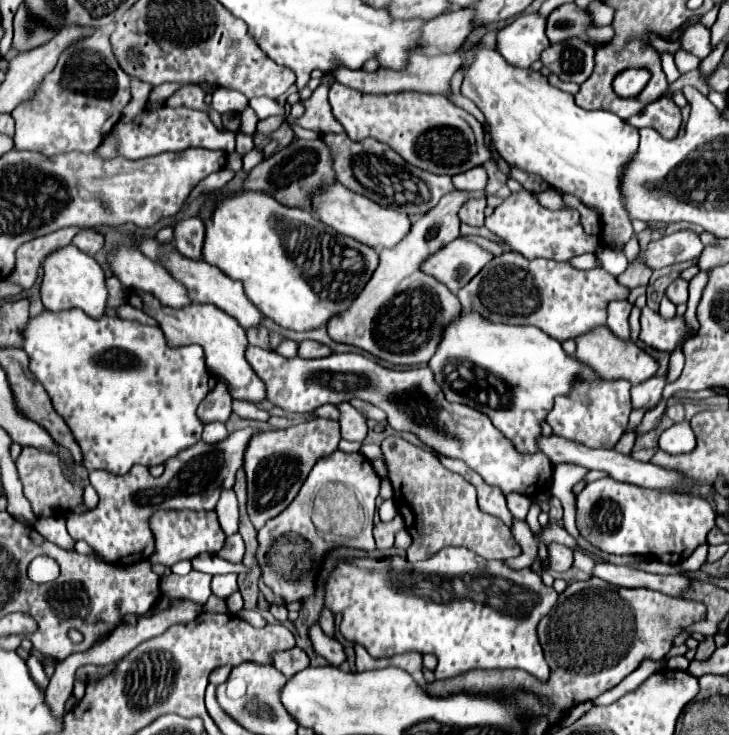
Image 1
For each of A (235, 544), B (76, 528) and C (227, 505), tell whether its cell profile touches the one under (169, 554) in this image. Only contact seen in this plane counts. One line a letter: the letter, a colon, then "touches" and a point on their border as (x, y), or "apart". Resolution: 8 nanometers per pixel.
A: touches (222, 546)
B: touches (168, 509)
C: touches (219, 523)

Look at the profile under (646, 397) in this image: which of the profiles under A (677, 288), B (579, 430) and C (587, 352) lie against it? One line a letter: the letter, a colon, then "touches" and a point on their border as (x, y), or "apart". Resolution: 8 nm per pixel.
A: apart
B: touches (630, 398)
C: touches (643, 381)

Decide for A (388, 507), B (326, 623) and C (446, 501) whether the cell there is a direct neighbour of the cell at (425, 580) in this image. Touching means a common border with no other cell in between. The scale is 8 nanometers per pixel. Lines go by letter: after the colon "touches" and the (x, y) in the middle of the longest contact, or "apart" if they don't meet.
A: apart
B: touches (331, 611)
C: touches (456, 546)

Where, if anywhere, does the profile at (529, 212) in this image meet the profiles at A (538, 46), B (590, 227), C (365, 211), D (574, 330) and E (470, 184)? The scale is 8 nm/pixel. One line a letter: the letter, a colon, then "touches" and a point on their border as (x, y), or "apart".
A: apart
B: touches (582, 226)
C: apart
D: touches (537, 257)
E: apart

